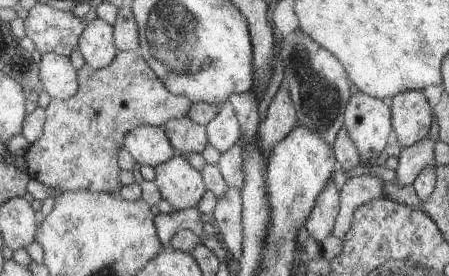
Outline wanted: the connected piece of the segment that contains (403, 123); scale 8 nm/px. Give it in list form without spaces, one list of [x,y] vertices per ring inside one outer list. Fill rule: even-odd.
[[[404,91],[393,98],[391,122],[402,147],[413,146],[429,136],[432,115],[422,91]]]

